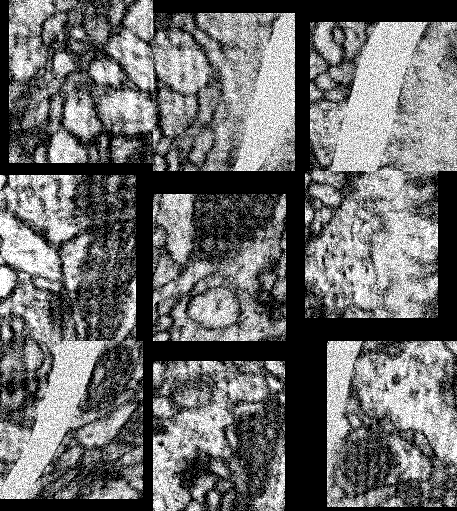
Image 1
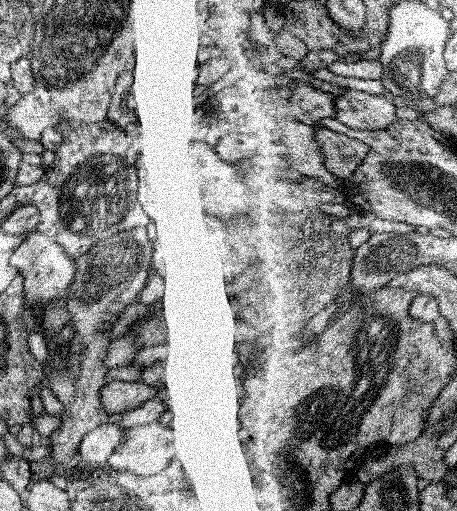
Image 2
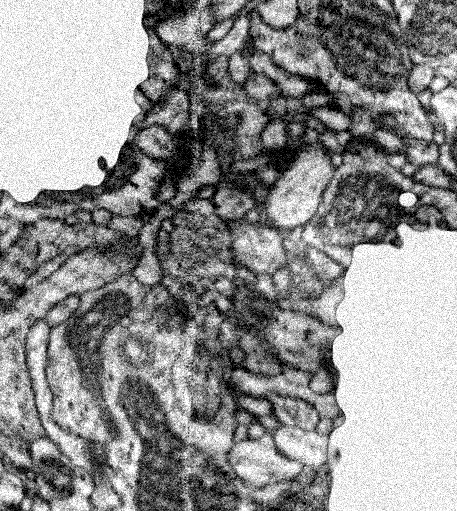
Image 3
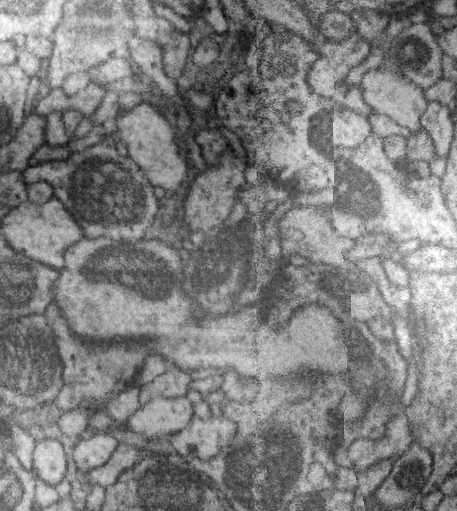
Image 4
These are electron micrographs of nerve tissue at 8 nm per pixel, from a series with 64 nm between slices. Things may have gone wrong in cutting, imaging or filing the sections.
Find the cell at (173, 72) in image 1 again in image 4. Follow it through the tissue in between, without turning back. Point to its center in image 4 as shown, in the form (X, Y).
(150, 141)

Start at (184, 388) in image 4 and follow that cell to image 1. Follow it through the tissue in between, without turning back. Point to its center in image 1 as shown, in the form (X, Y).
(150, 17)

